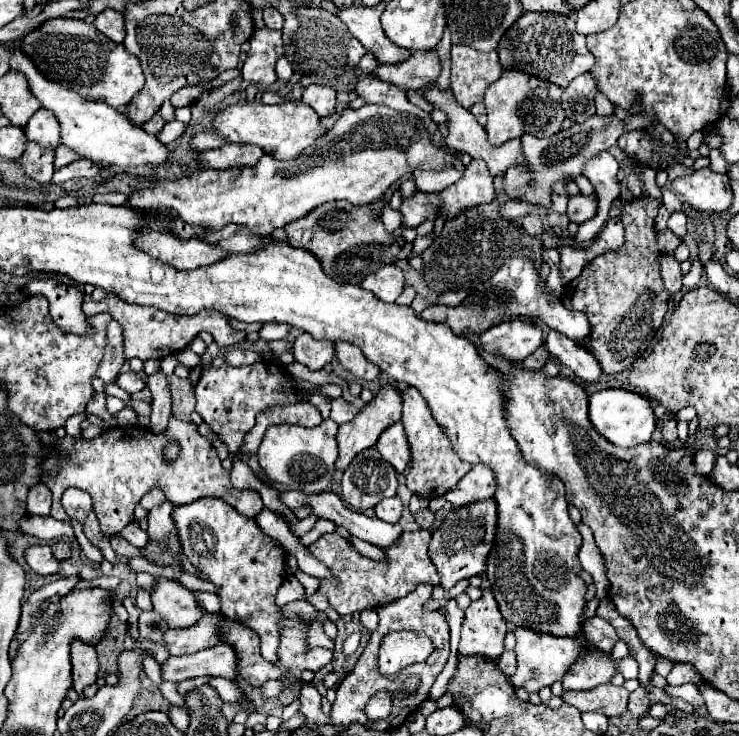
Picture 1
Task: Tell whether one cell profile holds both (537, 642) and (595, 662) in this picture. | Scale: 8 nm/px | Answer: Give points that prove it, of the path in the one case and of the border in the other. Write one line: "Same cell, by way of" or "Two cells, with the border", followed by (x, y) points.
Two cells, with the border (562, 681), (570, 667), (573, 667), (574, 663), (579, 661), (579, 658), (589, 655), (589, 651)

